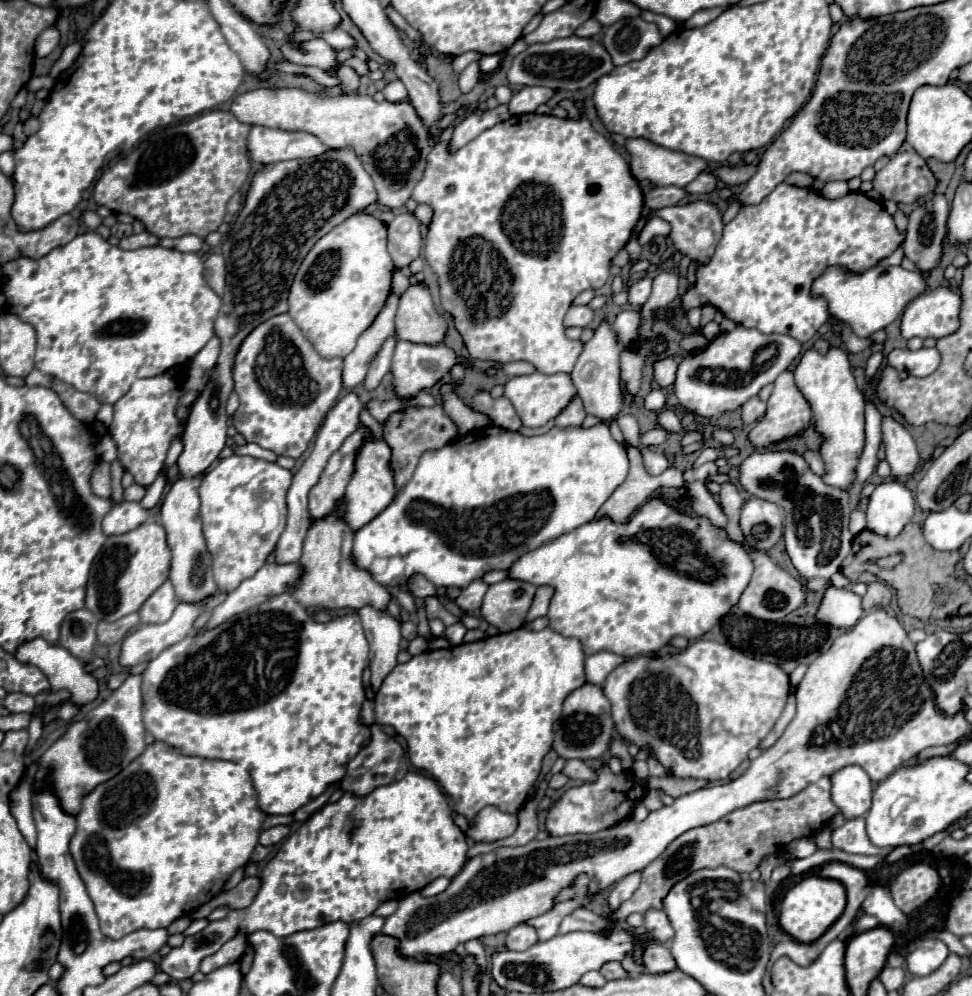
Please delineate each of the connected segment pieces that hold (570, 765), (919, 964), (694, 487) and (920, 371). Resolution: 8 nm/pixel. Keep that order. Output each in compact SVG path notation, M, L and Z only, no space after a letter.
M570 759L562 769L562 773L568 775L570 779L578 779L584 783L594 783L598 779L598 773L592 767L588 767L582 759Z
M926 939L922 941L908 957L906 957L906 969L912 975L930 975L936 971L944 959L948 957L948 947L938 939Z
M694 481L690 487L690 495L694 497L694 505L692 505L692 515L694 517L708 517L710 523L714 527L724 529L726 527L726 515L720 509L718 501L714 499L714 495L708 491L704 481Z
M922 347L918 351L894 349L894 351L890 351L886 361L890 367L894 367L898 371L906 371L908 375L914 375L914 377L926 377L938 369L940 351L926 349L926 347Z

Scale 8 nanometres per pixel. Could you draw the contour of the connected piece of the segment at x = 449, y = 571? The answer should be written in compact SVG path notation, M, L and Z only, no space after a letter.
M598 423L594 427L552 427L548 433L544 435L532 435L526 437L518 431L504 431L502 427L482 427L476 429L472 433L460 435L456 437L452 443L448 443L446 447L442 447L440 451L426 451L420 457L420 463L412 475L412 479L406 483L406 487L400 491L400 495L378 515L374 517L370 523L366 523L364 527L360 527L356 531L356 539L354 539L354 555L356 555L356 563L360 567L364 567L366 571L372 573L372 577L380 583L380 585L404 585L408 581L410 575L414 573L422 573L430 583L434 583L436 587L466 587L470 581L480 579L486 571L496 571L496 569L508 569L518 557L522 557L524 553L550 543L552 539L574 531L576 527L588 523L594 519L596 511L600 509L600 505L612 495L612 491L626 479L628 475L628 457L624 447L612 437L608 423Z

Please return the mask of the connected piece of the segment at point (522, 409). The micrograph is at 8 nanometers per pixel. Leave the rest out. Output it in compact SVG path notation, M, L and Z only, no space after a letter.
M540 371L532 375L518 375L512 377L504 385L504 397L508 397L522 419L524 427L542 427L550 419L554 419L566 405L568 401L576 395L576 387L572 385L572 379L568 373L556 373L556 375L544 375Z

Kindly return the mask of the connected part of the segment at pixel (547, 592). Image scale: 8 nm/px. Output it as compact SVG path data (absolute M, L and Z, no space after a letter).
M548 585L538 587L536 597L534 597L534 601L532 601L532 607L530 607L528 615L526 615L526 623L532 621L532 619L536 619L536 617L542 617L542 615L548 613L548 605L550 605L552 595L554 595L554 587L548 587Z

